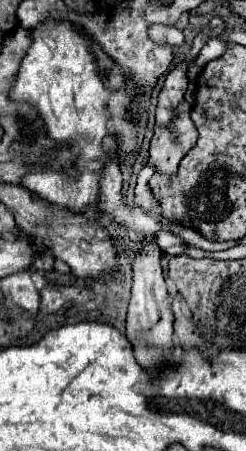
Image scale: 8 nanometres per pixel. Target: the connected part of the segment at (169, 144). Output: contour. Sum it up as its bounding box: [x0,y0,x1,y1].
[148,100,198,174]

